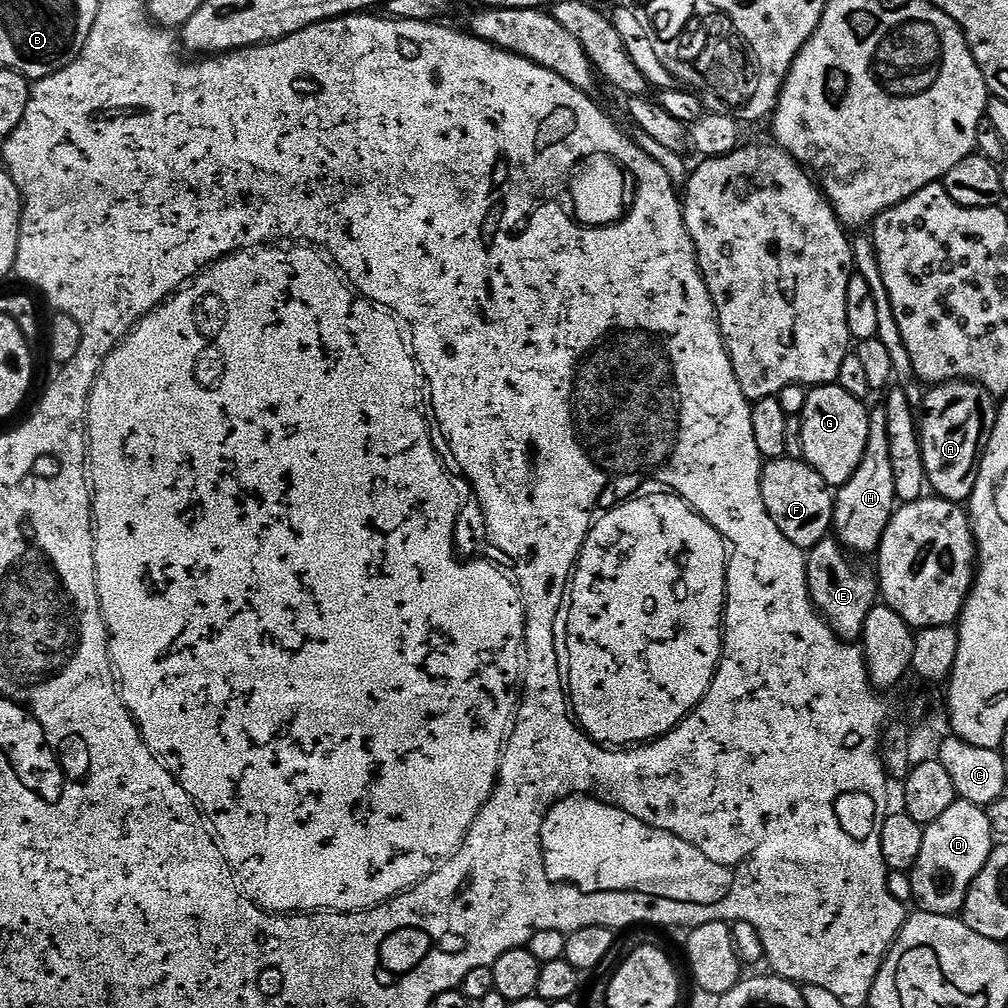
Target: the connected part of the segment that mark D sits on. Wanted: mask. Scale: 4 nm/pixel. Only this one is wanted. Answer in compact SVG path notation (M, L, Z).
M956 799L934 823L924 828L922 852L911 868L912 895L923 911L939 916L956 916L964 907L964 899L982 866L990 858L994 837L990 818L981 805Z

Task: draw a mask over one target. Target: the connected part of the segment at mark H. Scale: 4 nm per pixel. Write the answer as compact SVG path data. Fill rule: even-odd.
M883 406L873 407L868 413L868 437L866 454L858 470L834 492L832 505L832 532L835 539L849 553L857 557L871 557L882 542L882 534L896 513L898 501L894 490L894 465L890 462L890 434L886 422L886 410ZM872 552L872 553L871 553ZM860 555L860 556L859 556Z

